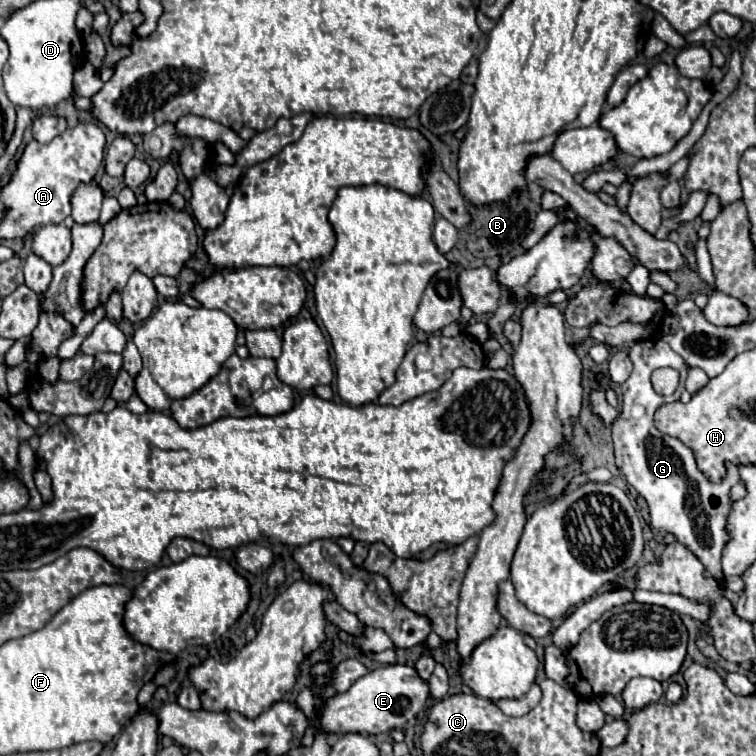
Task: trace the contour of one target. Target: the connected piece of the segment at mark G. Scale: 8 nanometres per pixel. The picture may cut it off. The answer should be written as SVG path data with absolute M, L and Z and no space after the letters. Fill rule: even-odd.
M644 339L636 341L628 351L634 371L620 385L622 387L622 413L612 423L612 441L618 469L626 475L628 485L632 485L648 503L650 509L650 525L660 533L674 533L676 541L686 545L706 567L706 573L722 579L720 555L722 547L728 539L726 531L726 515L730 511L730 487L740 481L738 467L734 463L726 463L728 471L720 483L712 483L706 475L696 467L696 455L692 449L680 439L672 439L670 435L660 433L654 427L654 413L664 403L678 401L686 375L690 371L688 363L676 355L668 343L662 339ZM658 367L674 367L680 371L680 387L672 397L658 395L650 385L650 375Z

